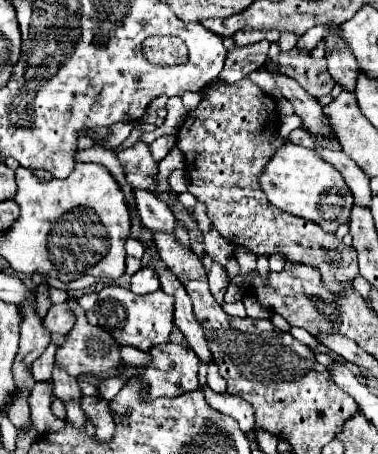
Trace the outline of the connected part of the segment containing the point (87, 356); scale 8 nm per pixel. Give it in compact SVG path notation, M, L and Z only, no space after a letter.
M75 296L67 298L67 306L75 316L75 324L73 324L71 332L67 334L65 344L57 350L55 366L63 368L71 376L79 376L79 374L111 374L111 370L115 370L115 366L119 366L119 362L123 362L121 356L119 356L119 350L117 350L117 342L113 342L111 334L107 334L99 326L91 326L87 322L85 310L79 306Z

